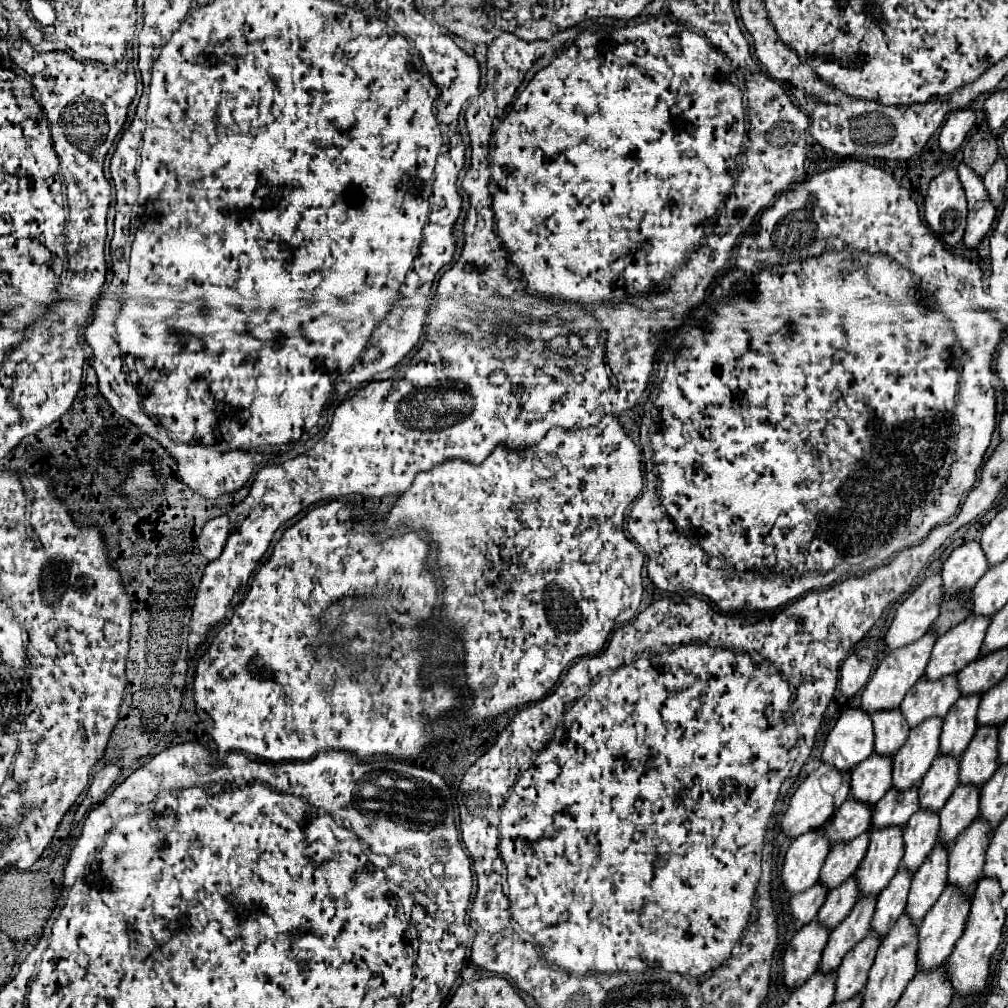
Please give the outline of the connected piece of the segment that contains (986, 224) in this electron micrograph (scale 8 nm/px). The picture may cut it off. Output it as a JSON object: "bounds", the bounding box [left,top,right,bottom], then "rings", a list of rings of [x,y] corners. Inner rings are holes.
{"bounds":[957,163,997,249],"rings":[[[961,163],[957,171],[959,171],[959,179],[963,183],[963,189],[967,193],[967,203],[969,203],[969,217],[967,217],[967,229],[965,229],[963,241],[969,249],[973,249],[991,229],[997,209],[989,199],[989,193],[983,185],[981,175],[975,175],[975,171],[967,167],[965,163]]]}

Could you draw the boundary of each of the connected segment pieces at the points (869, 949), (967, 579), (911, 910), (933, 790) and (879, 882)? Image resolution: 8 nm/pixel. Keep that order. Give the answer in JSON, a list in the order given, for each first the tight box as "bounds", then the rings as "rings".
[{"bounds":[835,929,879,1001],"rings":[[[871,929],[869,935],[859,941],[841,961],[837,969],[837,991],[835,991],[835,1001],[845,1001],[851,999],[853,995],[861,993],[863,987],[867,985],[869,969],[875,961],[875,953],[879,949],[879,935]]]},{"bounds":[943,541,989,597],"rings":[[[967,541],[957,547],[949,559],[943,563],[943,587],[945,597],[955,595],[959,591],[969,591],[989,569],[987,557],[981,549],[979,541]]]},{"bounds":[907,841,949,925],"rings":[[[937,841],[927,861],[913,875],[907,913],[917,925],[947,887],[947,855],[949,849]]]},{"bounds":[919,753,959,811],"rings":[[[939,753],[919,785],[919,801],[923,809],[941,811],[955,787],[959,785],[959,757]]]},{"bounds":[855,827,903,895],"rings":[[[903,827],[871,831],[871,843],[855,877],[863,895],[879,895],[893,879],[903,857]]]}]

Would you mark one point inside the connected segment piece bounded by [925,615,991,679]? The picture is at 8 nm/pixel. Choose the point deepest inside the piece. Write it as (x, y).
(962, 644)

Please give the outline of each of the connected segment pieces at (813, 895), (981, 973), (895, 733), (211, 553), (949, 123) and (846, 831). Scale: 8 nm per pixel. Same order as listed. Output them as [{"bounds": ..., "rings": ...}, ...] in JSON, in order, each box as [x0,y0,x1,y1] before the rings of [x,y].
[{"bounds":[791,883,829,923],"rings":[[[815,883],[811,889],[797,893],[791,897],[791,915],[801,921],[801,923],[809,923],[815,919],[817,911],[821,909],[821,905],[825,903],[829,889],[823,883]]]},{"bounds":[945,877,1005,997],"rings":[[[981,877],[973,895],[973,903],[971,903],[971,915],[967,919],[967,927],[961,935],[961,939],[957,941],[953,953],[949,955],[945,967],[947,967],[947,975],[955,987],[955,993],[959,997],[967,997],[967,995],[975,995],[977,991],[981,991],[987,983],[987,975],[989,975],[989,959],[995,953],[999,941],[1001,941],[1001,933],[1003,933],[1003,923],[1005,923],[1005,909],[1001,907],[1001,897],[1003,891],[999,887],[999,881],[995,877]]]},{"bounds":[871,707,911,755],"rings":[[[899,707],[891,711],[875,711],[871,719],[875,727],[875,753],[895,755],[911,729],[903,719]]]},{"bounds":[199,515,229,561],"rings":[[[223,515],[223,517],[215,517],[211,521],[205,523],[203,531],[201,531],[201,537],[199,537],[199,551],[207,557],[207,561],[215,561],[219,559],[223,547],[225,547],[225,541],[229,537],[229,517]]]},{"bounds":[939,109,975,153],"rings":[[[959,109],[949,115],[949,119],[943,125],[939,145],[943,151],[951,153],[965,141],[969,129],[975,125],[975,111],[973,109]]]},{"bounds":[825,799,873,843],"rings":[[[847,799],[835,817],[825,825],[825,835],[831,843],[841,843],[845,839],[853,839],[871,827],[873,805],[859,803],[857,799]]]}]

